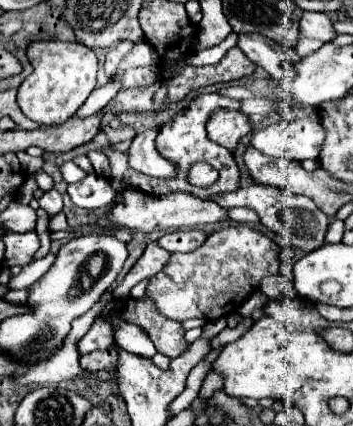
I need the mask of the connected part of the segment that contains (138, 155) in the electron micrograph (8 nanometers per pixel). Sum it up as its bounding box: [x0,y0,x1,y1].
[129,131,173,177]

